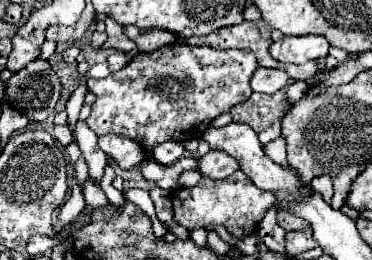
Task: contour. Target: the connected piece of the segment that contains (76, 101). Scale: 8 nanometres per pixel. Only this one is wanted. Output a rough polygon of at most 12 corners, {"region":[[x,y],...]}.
{"region":[[86,83],[76,87],[66,103],[68,127],[74,135],[74,123],[78,123]]}

